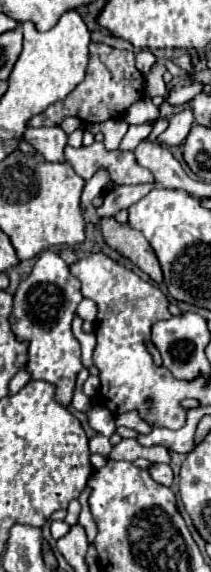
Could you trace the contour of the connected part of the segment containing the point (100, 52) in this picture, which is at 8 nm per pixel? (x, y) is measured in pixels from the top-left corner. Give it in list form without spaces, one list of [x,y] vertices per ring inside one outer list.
[[[90,43],[90,61],[86,69],[86,79],[62,101],[56,101],[44,113],[34,115],[28,125],[50,127],[60,125],[64,117],[78,117],[84,123],[102,123],[108,119],[118,119],[124,111],[144,97],[144,75],[134,67],[132,51],[118,51],[102,43]]]

